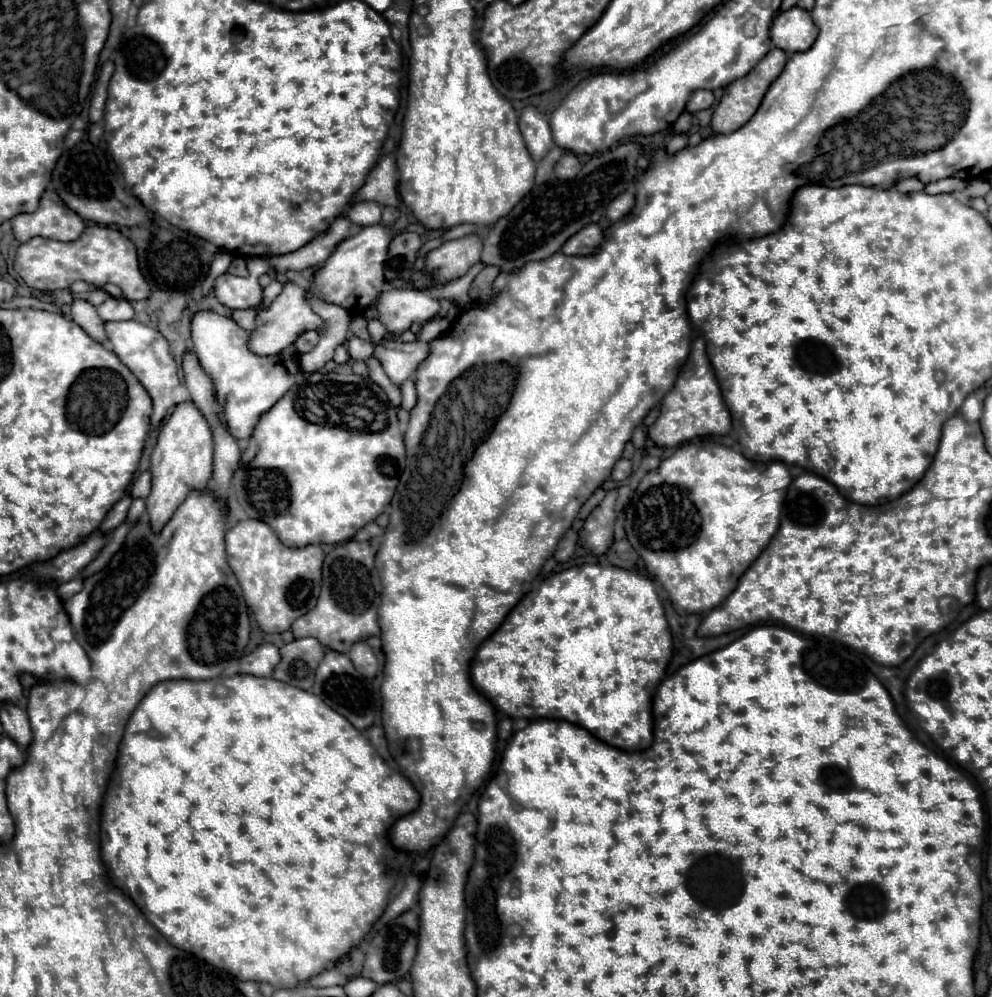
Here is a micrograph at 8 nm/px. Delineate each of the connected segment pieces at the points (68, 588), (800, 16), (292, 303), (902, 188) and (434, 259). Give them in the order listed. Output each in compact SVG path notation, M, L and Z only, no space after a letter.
M72 579L58 586L58 596L60 596L62 600L66 600L68 596L70 598L74 594L78 593L82 587L83 581L81 579Z
M796 6L776 16L770 36L776 48L794 54L794 52L806 52L814 44L818 30L810 18L810 12Z
M288 282L284 286L284 292L264 310L256 316L256 330L250 332L250 340L248 340L248 350L258 354L258 356L278 356L280 352L284 352L288 346L294 344L294 340L308 332L308 330L318 330L322 328L322 320L312 312L308 296L306 296L306 288Z
M912 178L912 180L900 180L900 184L896 184L898 192L920 192L924 190L924 184L920 184L920 180Z
M476 234L444 242L426 256L426 272L434 282L446 282L464 276L480 260L480 248L482 238Z

